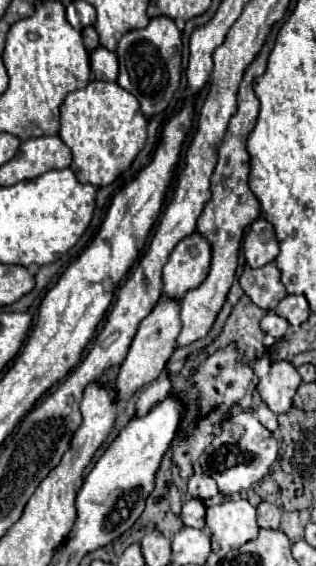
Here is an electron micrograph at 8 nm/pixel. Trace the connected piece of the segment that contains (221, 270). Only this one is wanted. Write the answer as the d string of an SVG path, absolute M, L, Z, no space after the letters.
M263 45L263 49L259 51L259 55L255 57L255 61L247 67L243 81L239 85L239 93L237 93L237 113L231 117L223 145L219 147L219 163L213 171L211 177L211 193L213 197L209 199L209 203L205 205L199 221L197 221L197 231L201 235L207 237L207 241L211 243L213 249L213 259L211 259L211 271L205 277L205 281L187 291L185 297L181 299L181 321L183 321L183 329L177 337L177 345L189 345L201 337L205 337L217 317L217 313L221 311L225 297L229 293L229 287L233 283L235 277L235 269L237 269L237 253L239 253L239 241L243 239L245 227L251 225L259 215L261 215L261 205L257 201L257 197L253 195L253 191L249 189L249 171L251 171L251 157L247 153L247 137L253 131L255 123L257 123L257 115L259 115L259 99L253 91L253 81L255 77L265 73L267 67L267 57L269 57L269 47Z

